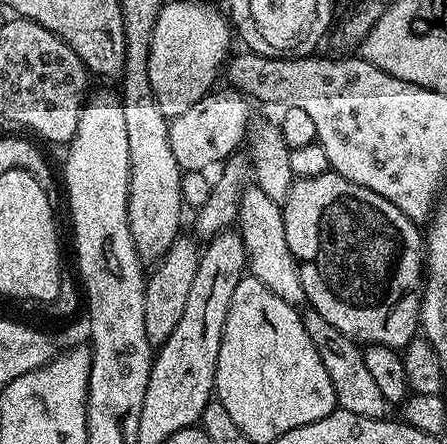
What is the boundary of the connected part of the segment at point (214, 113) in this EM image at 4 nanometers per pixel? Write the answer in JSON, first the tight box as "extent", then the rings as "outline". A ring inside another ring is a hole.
{"extent":[169,88,251,171],"outline":[[[224,88],[210,91],[206,97],[199,99],[199,103],[195,103],[195,107],[183,111],[183,115],[169,122],[171,152],[175,155],[175,163],[179,163],[183,171],[209,171],[212,165],[220,166],[233,153],[238,152],[246,140],[251,120],[250,102],[238,90]]]}

